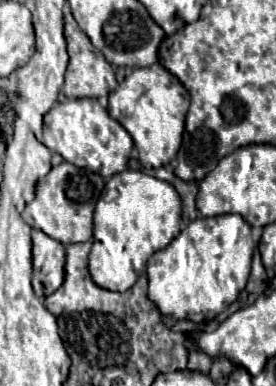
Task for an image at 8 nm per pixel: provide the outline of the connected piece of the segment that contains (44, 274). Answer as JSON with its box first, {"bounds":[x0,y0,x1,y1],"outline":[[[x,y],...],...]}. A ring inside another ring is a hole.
{"bounds":[32,230,65,298],"outline":[[[32,230],[32,258],[34,278],[32,286],[38,298],[46,298],[64,282],[65,249],[58,240],[46,236],[42,230]]]}

